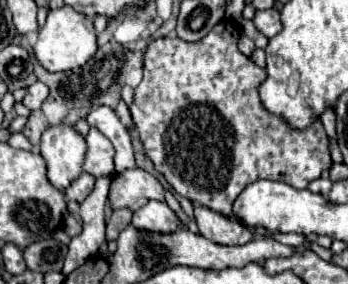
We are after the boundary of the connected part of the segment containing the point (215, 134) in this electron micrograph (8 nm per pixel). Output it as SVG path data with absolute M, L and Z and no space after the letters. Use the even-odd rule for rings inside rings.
M224 19L220 21L202 41L198 43L184 43L182 39L156 39L150 43L148 51L146 51L146 57L144 57L144 79L142 83L134 89L134 103L130 105L130 113L132 113L132 121L134 121L134 127L138 131L138 137L144 145L144 151L146 151L146 157L152 159L154 167L158 173L164 175L164 179L174 187L174 191L186 199L190 199L192 203L198 203L198 205L204 205L224 217L234 217L232 215L232 203L236 201L236 197L242 193L242 189L258 179L272 179L272 181L282 181L282 183L288 183L292 185L294 189L306 189L314 179L320 177L322 171L328 171L332 167L332 159L330 159L330 153L328 153L328 137L326 137L326 131L322 127L322 121L320 119L314 119L306 129L294 129L286 123L284 117L278 117L278 115L272 115L270 111L264 109L260 97L258 97L258 87L260 83L266 79L266 71L260 69L258 65L254 65L254 61L246 55L242 55L238 51L238 39L240 39L240 29Z

